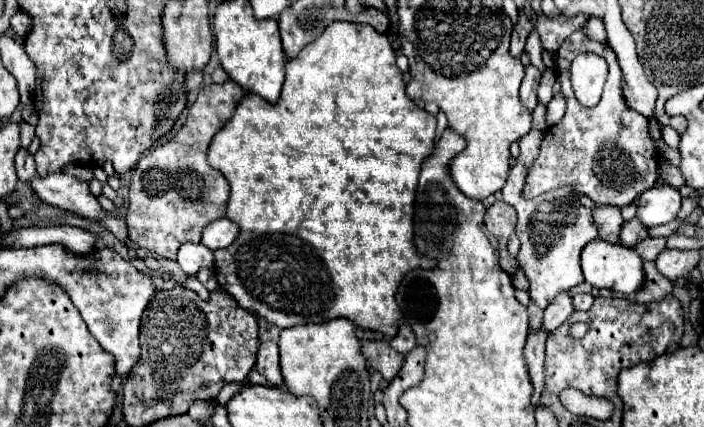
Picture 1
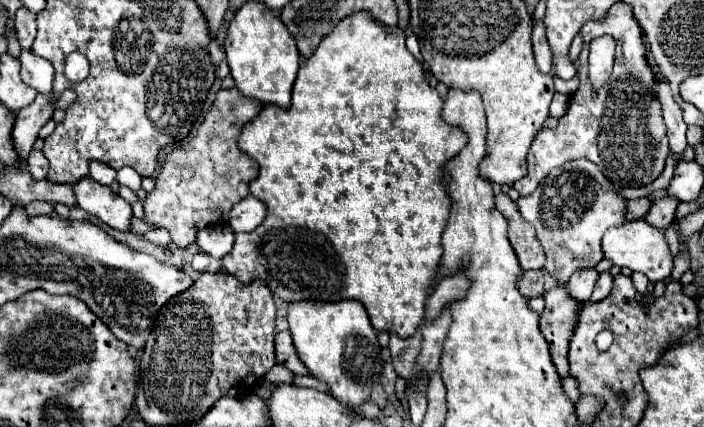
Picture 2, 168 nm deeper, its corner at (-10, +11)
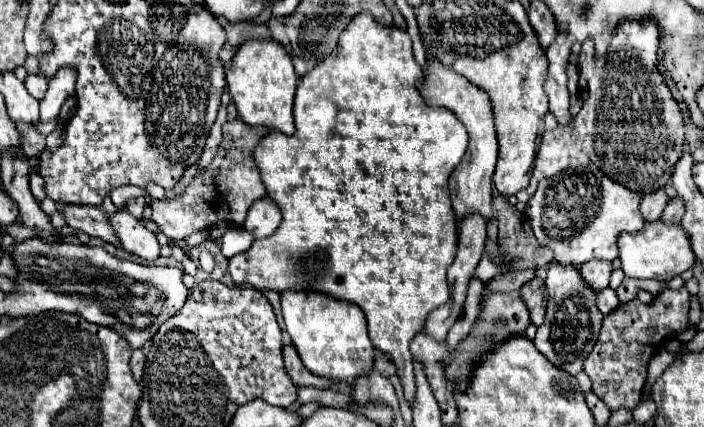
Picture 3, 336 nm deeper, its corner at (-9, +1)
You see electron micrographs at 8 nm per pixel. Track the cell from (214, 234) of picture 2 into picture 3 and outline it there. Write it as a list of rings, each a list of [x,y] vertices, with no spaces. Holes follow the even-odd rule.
[[[230,225],[224,233],[224,237],[220,239],[220,249],[222,249],[222,255],[230,259],[234,255],[240,255],[240,253],[248,251],[252,243],[254,243],[254,237],[244,227]]]

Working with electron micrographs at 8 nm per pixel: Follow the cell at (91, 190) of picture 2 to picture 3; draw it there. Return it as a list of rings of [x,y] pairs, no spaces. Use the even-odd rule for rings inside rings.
[[[120,209],[108,215],[110,225],[116,229],[122,247],[128,253],[134,253],[146,261],[154,261],[160,257],[160,245],[152,231],[148,231],[140,219],[132,217],[126,209]]]

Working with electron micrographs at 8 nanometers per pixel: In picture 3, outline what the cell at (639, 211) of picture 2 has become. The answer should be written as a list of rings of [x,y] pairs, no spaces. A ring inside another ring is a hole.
[[[664,189],[654,191],[650,195],[644,195],[644,199],[640,203],[640,213],[646,221],[658,221],[662,217],[666,203],[668,203],[668,195],[664,193]]]

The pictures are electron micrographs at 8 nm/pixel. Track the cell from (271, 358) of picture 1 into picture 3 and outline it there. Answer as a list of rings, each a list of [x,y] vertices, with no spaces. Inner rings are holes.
[[[286,345],[282,353],[284,353],[286,371],[288,371],[288,375],[294,379],[296,385],[312,385],[312,387],[316,387],[316,389],[328,389],[328,387],[332,387],[332,381],[330,381],[330,379],[322,379],[322,377],[310,373],[310,371],[302,365],[302,361],[300,361],[300,357],[298,357],[298,353],[296,353],[296,349],[294,349],[292,345]]]

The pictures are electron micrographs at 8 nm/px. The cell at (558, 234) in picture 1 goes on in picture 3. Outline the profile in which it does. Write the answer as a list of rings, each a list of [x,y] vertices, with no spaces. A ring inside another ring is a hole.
[[[590,163],[586,167],[566,169],[558,175],[552,175],[550,179],[542,179],[542,183],[538,183],[536,193],[530,197],[526,205],[526,215],[532,223],[536,239],[554,251],[556,261],[564,265],[582,265],[590,259],[614,261],[618,257],[618,247],[616,247],[618,235],[622,231],[642,231],[644,221],[638,211],[640,201],[642,195],[614,183],[610,177],[602,175],[602,171],[598,171],[598,167]]]

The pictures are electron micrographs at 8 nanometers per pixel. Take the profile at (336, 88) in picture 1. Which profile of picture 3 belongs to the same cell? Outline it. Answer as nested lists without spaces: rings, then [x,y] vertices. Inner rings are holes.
[[[368,13],[356,15],[348,27],[340,35],[340,53],[334,51],[328,55],[314,71],[304,75],[296,89],[296,101],[294,101],[294,119],[296,119],[296,135],[286,137],[284,133],[272,131],[260,141],[260,147],[254,151],[254,159],[258,163],[258,169],[262,173],[262,181],[268,189],[270,199],[274,199],[282,211],[282,225],[274,231],[274,235],[260,239],[252,243],[252,247],[230,259],[230,275],[238,285],[250,285],[256,289],[270,289],[270,291],[284,291],[284,289],[312,289],[326,293],[336,299],[352,301],[356,303],[368,321],[370,341],[376,349],[388,353],[394,359],[394,365],[398,367],[398,377],[404,385],[404,395],[412,403],[416,385],[414,385],[414,371],[412,371],[412,355],[410,355],[410,339],[424,329],[426,317],[432,309],[446,303],[450,291],[446,283],[446,269],[452,265],[458,249],[458,219],[454,219],[454,211],[450,207],[450,191],[446,187],[450,173],[454,167],[462,161],[462,155],[468,147],[468,133],[466,127],[462,127],[462,121],[446,109],[432,109],[426,105],[422,95],[416,89],[416,83],[422,79],[422,67],[416,63],[412,55],[412,39],[406,31],[400,31],[398,27],[380,27],[380,23],[370,17]]]

